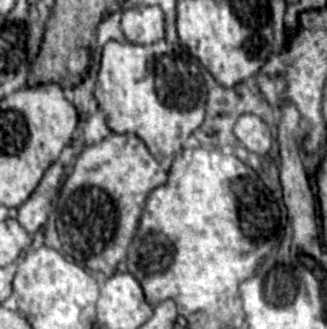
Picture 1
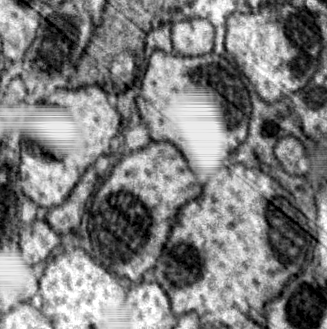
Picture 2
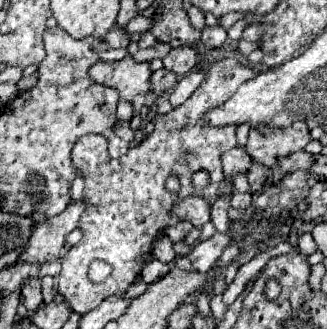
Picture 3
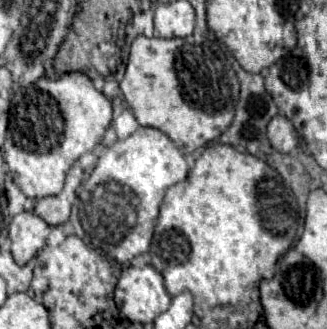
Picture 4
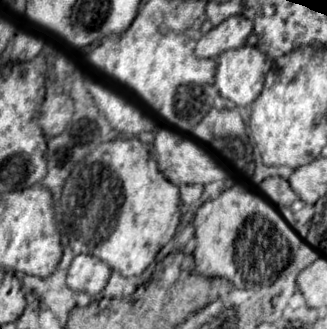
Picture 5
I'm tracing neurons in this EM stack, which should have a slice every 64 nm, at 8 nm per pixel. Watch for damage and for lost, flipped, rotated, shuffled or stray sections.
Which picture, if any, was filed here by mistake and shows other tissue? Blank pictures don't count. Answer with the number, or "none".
3

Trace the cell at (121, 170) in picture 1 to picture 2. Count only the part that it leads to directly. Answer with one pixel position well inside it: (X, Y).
(132, 212)

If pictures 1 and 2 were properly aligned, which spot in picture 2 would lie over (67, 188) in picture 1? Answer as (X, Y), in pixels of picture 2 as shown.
(101, 191)

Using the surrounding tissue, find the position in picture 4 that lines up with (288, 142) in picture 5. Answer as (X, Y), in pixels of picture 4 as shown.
(66, 268)

